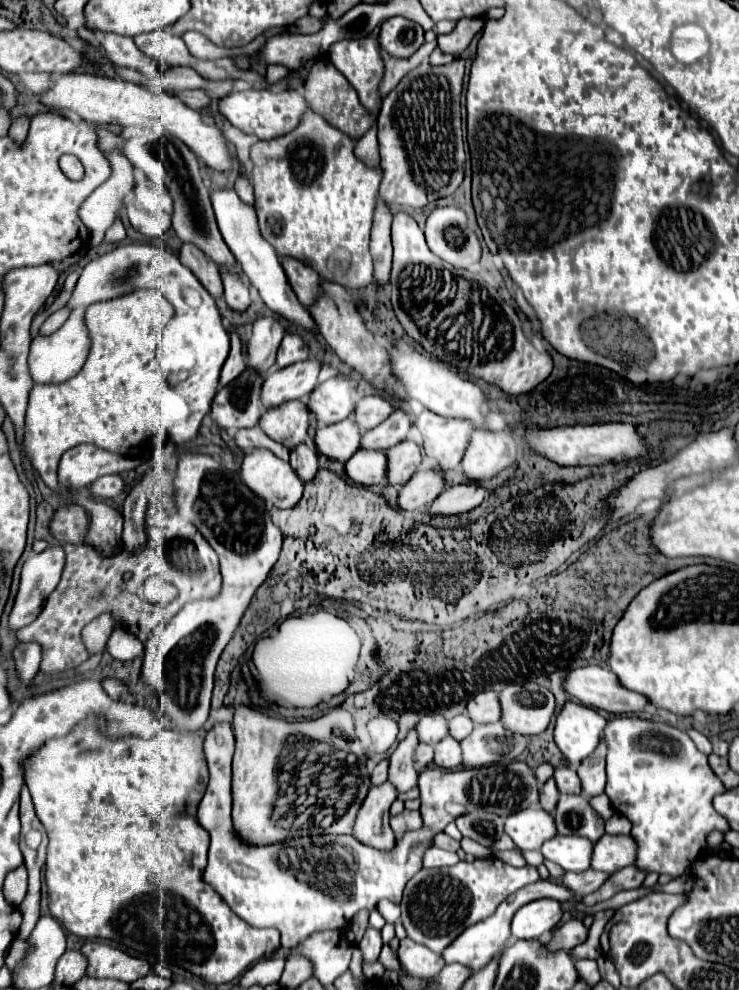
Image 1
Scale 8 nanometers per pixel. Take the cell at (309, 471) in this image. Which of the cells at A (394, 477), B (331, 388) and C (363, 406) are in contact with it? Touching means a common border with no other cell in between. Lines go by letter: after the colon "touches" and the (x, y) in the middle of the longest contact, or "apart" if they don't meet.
A: apart
B: apart
C: apart

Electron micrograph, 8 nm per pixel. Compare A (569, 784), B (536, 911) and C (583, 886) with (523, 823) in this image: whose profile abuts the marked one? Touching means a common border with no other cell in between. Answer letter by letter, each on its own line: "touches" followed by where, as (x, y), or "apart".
A: apart
B: apart
C: apart

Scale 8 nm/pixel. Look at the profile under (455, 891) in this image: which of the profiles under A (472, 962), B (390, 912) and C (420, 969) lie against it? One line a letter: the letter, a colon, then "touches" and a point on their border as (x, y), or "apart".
A: touches (490, 915)
B: touches (400, 911)
C: touches (424, 945)

